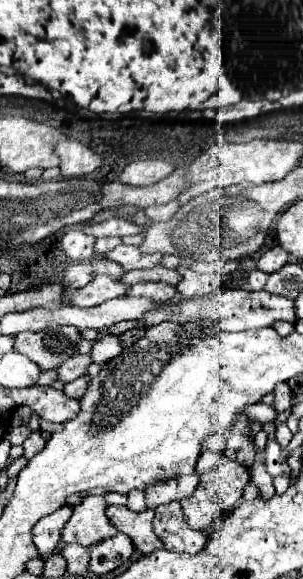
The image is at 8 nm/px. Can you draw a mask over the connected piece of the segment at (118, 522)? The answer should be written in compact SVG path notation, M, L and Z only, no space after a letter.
M108 506L108 518L112 518L112 524L130 536L134 546L144 554L152 552L152 544L162 544L162 540L154 534L154 510L150 508L144 512L132 512L126 506Z

